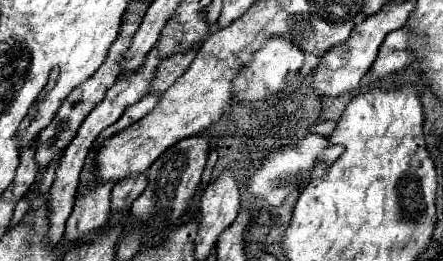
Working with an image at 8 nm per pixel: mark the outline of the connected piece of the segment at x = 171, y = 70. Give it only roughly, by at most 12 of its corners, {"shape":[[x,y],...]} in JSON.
{"shape":[[197,50],[161,60],[151,94],[163,94],[187,70]]}

